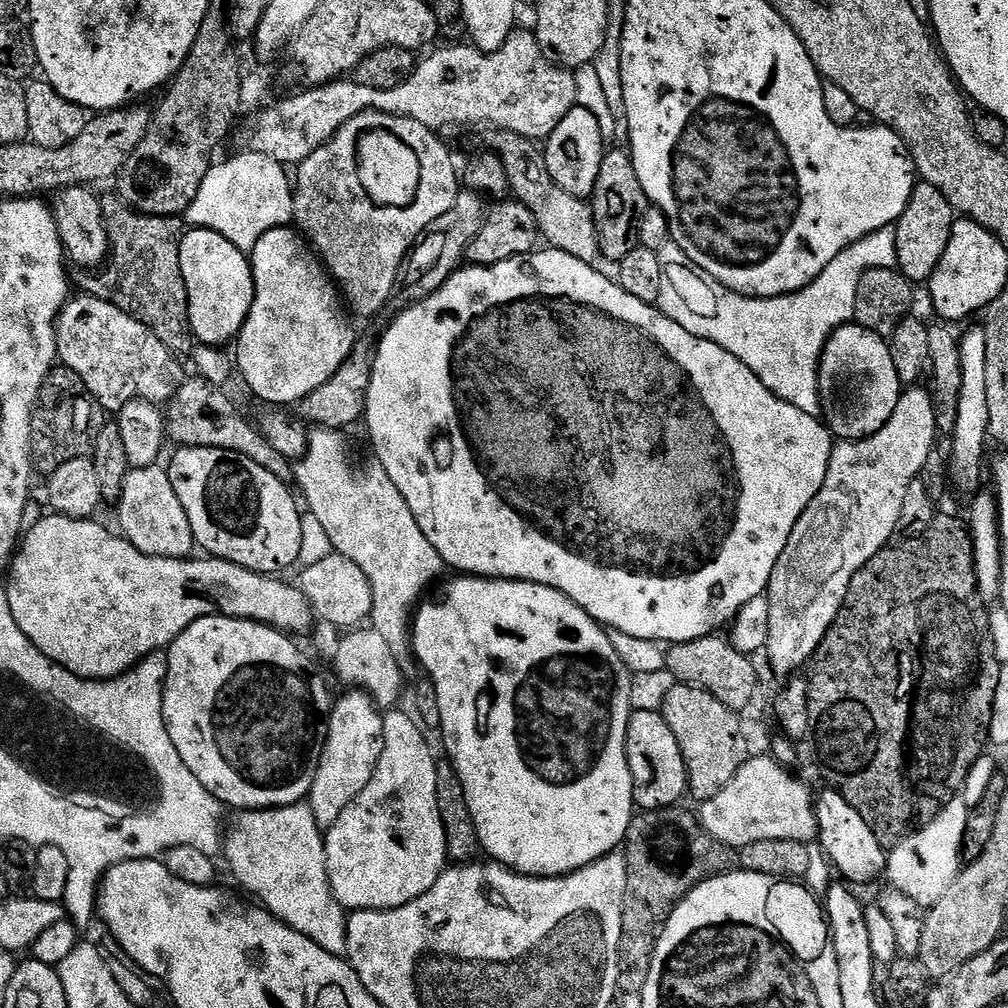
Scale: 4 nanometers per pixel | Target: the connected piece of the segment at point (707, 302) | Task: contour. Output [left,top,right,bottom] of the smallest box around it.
[658,226,896,417]

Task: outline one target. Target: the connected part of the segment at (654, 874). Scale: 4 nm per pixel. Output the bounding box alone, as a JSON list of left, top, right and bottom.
[619,806,738,994]

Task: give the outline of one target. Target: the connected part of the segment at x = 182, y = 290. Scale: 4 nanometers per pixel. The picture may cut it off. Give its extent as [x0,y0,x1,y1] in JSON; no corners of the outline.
[80,206,194,354]

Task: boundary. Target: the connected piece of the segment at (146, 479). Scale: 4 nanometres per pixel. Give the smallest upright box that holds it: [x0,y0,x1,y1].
[120,467,197,558]

